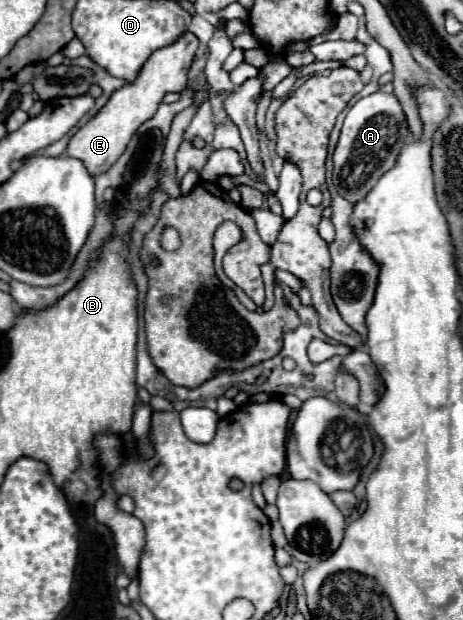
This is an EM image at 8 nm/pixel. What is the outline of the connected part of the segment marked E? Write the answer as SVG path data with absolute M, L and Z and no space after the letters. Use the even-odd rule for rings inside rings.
M184 32L174 44L168 44L152 52L152 56L138 72L138 78L128 86L122 86L122 90L116 90L106 102L106 106L72 136L66 154L82 160L92 176L106 172L120 158L128 140L138 130L138 126L156 114L162 96L166 92L182 92L186 88L190 62L194 60L196 48L198 48L198 38L192 32Z

